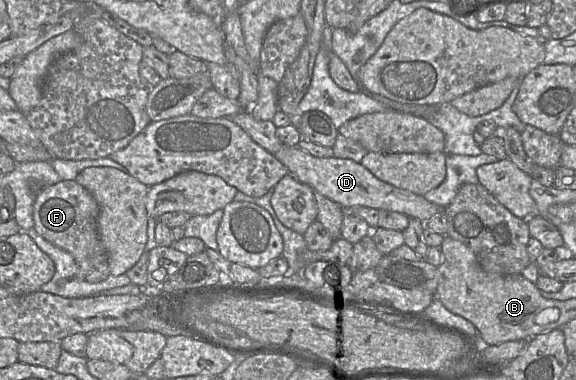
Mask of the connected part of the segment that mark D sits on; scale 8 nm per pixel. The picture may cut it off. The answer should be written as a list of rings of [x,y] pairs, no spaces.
[[[283,145],[274,156],[288,169],[290,175],[299,182],[310,186],[321,195],[332,200],[342,208],[363,206],[377,210],[387,210],[402,213],[409,218],[415,218],[426,223],[438,213],[444,213],[445,208],[429,202],[424,196],[397,188],[379,180],[362,164],[351,159],[336,157],[318,158],[298,146]]]

